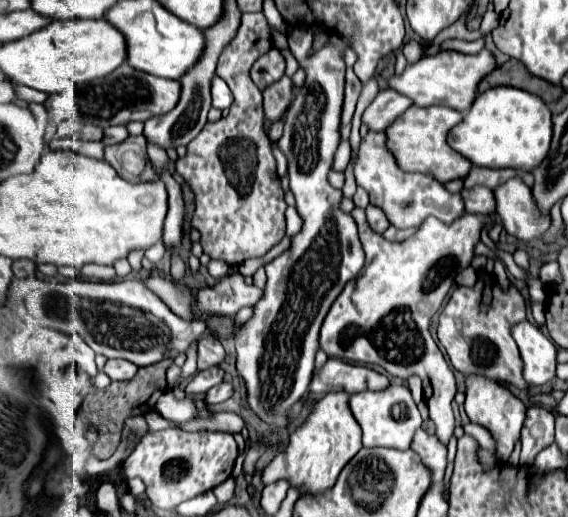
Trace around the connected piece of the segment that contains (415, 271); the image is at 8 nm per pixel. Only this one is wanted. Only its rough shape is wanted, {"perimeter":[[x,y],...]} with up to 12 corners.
{"perimeter":[[351,210],[365,258],[321,326],[327,356],[423,380],[441,444],[457,384],[429,334],[497,214],[403,242]]}

